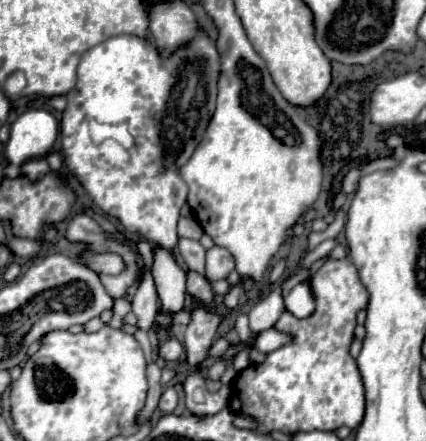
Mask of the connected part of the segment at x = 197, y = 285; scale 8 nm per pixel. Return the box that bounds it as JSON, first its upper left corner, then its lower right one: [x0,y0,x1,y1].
[186,271,214,307]

